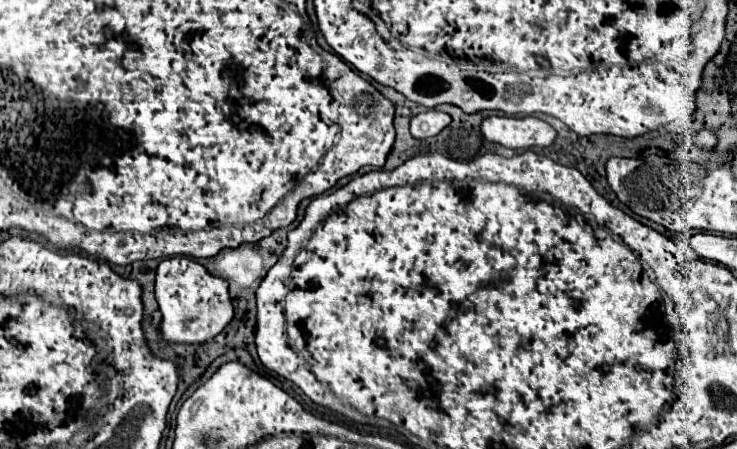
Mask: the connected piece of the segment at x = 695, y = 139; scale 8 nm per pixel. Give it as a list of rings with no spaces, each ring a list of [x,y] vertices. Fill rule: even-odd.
[[[701,129],[696,132],[692,138],[689,139],[693,145],[699,145],[701,141],[702,149],[712,149],[717,144],[717,137],[715,133],[709,129]]]

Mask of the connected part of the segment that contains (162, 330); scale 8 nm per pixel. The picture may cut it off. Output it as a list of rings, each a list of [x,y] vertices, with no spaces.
[[[187,257],[163,259],[157,267],[155,297],[161,305],[163,319],[159,323],[159,335],[171,343],[199,345],[219,335],[233,319],[233,305],[227,293],[227,283],[211,273],[197,261]]]

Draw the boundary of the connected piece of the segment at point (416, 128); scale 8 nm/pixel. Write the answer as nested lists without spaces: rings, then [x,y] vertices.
[[[429,109],[425,113],[411,117],[411,135],[415,139],[425,139],[437,135],[443,127],[451,123],[451,117],[439,109]]]

